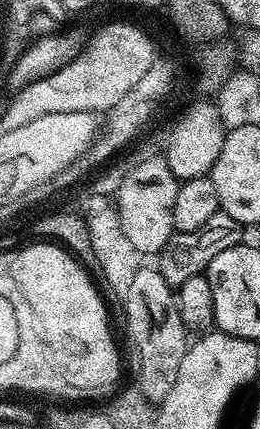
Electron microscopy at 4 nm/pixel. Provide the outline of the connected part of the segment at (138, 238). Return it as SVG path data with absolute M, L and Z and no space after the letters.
M165 160L142 161L135 169L126 173L126 178L116 188L120 223L124 235L133 247L145 255L161 253L164 243L174 234L174 216L172 207L176 203L176 191L179 187L178 178L172 175Z

